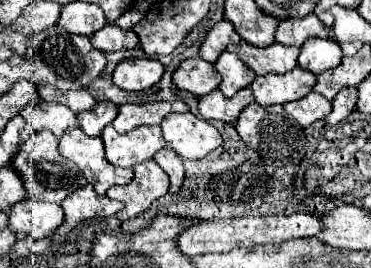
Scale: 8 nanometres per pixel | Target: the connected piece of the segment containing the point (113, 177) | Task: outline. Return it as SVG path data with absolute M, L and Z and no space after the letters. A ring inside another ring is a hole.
M81 128L67 130L59 138L59 152L73 160L97 194L105 194L115 184L127 184L133 178L131 168L119 168L107 162L99 136L87 136Z

